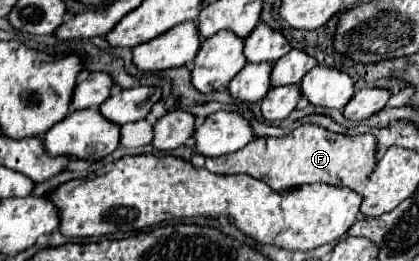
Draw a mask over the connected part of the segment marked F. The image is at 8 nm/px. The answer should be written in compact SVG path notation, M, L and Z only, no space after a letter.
M304 123L294 133L284 137L258 137L236 153L222 157L204 157L194 153L192 165L206 167L212 173L248 173L266 181L274 191L286 191L306 183L328 183L338 187L350 187L362 195L366 183L370 183L377 163L376 138L371 133L342 135L332 133L316 123Z

